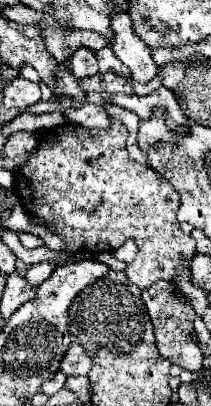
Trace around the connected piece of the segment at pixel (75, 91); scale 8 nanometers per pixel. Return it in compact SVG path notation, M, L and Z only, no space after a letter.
M61 64L60 68L58 68L56 76L58 76L58 80L56 83L56 88L54 89L55 94L64 93L64 95L69 96L72 100L80 100L80 102L84 102L86 92L80 88L78 78L69 72L63 64Z

